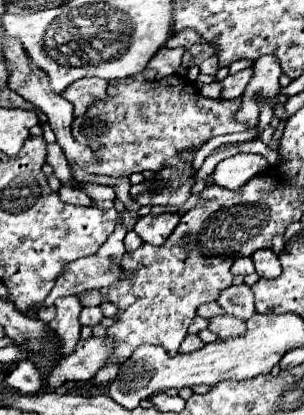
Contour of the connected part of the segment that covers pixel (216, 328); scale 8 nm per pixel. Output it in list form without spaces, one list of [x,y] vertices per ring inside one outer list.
[[[215,315],[209,319],[209,331],[213,331],[217,337],[231,337],[245,331],[245,323],[233,315]]]

